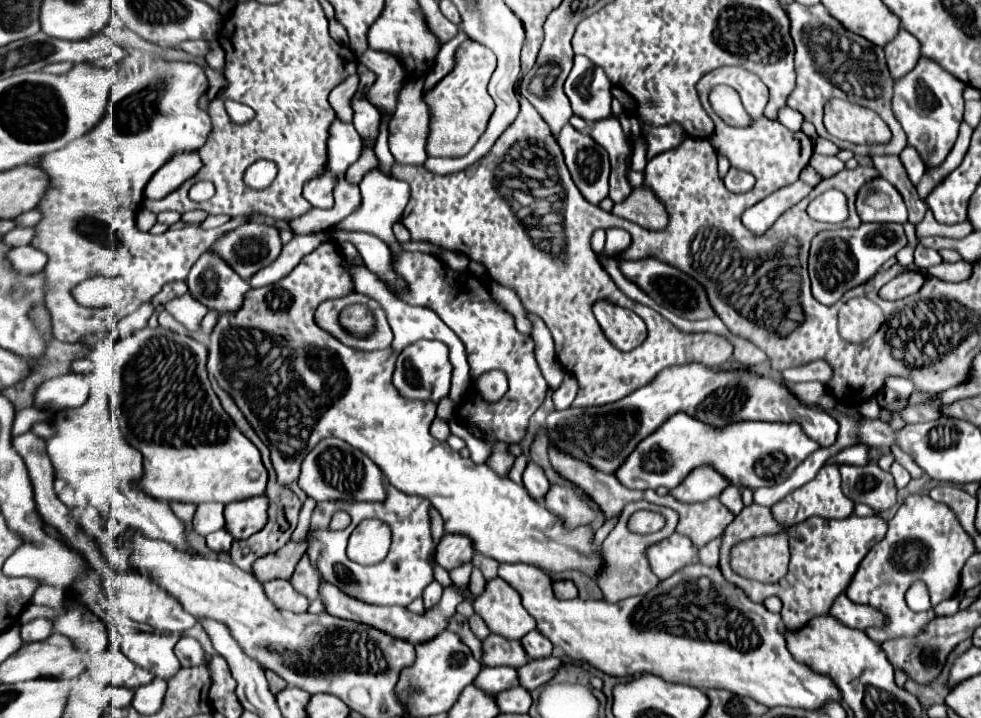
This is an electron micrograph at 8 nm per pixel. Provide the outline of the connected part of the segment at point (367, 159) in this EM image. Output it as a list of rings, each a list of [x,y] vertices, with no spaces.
[[[364,148],[360,160],[350,168],[350,182],[360,182],[362,176],[364,176],[370,168],[378,168],[378,158],[376,158],[374,150]]]

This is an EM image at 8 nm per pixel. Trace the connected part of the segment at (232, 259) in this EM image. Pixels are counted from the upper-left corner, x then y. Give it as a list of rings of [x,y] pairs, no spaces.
[[[246,222],[222,234],[210,248],[218,258],[226,260],[238,276],[250,280],[260,268],[278,258],[282,244],[278,230],[258,222]]]

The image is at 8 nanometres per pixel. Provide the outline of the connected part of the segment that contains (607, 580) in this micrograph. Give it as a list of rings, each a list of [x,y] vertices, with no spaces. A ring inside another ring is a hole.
[[[640,500],[640,502],[630,502],[620,518],[618,518],[618,524],[614,526],[614,530],[608,534],[608,538],[602,542],[602,556],[606,556],[606,572],[602,572],[602,576],[598,576],[598,586],[602,590],[602,596],[604,600],[608,602],[618,602],[622,598],[628,598],[628,596],[636,596],[636,594],[644,594],[644,592],[650,592],[652,588],[656,588],[656,584],[660,582],[652,572],[650,572],[650,566],[644,558],[644,550],[652,544],[652,542],[658,542],[666,536],[670,536],[670,532],[674,532],[676,528],[676,522],[678,522],[678,514],[666,506],[658,506],[658,504],[652,504],[652,502],[646,502],[646,500]],[[636,510],[652,510],[652,512],[660,512],[664,518],[666,518],[666,524],[662,530],[654,532],[654,534],[634,534],[628,530],[628,518],[636,512]]]

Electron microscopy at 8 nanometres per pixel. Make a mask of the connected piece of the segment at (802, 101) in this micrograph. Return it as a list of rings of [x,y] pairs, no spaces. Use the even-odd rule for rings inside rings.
[[[792,2],[786,4],[786,12],[792,24],[792,38],[796,44],[796,76],[798,76],[796,88],[788,96],[788,106],[798,110],[808,122],[812,122],[820,138],[832,140],[838,148],[846,148],[852,150],[854,154],[866,156],[900,154],[906,146],[906,134],[902,132],[902,126],[898,124],[890,108],[894,78],[888,72],[882,48],[858,34],[848,32],[840,22],[836,22],[826,12],[822,4],[806,8],[798,2]],[[830,98],[860,98],[860,104],[868,104],[868,108],[876,110],[876,114],[888,124],[892,140],[884,146],[858,146],[850,142],[840,142],[838,138],[828,134],[822,124],[822,108]]]

